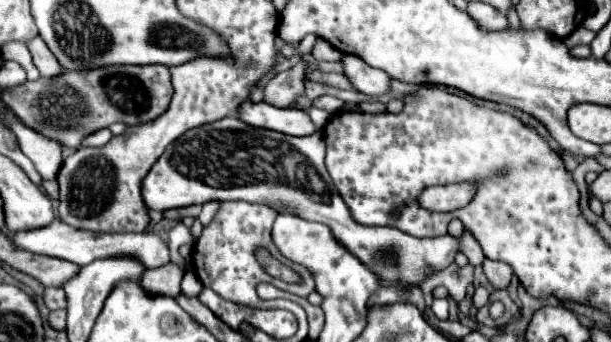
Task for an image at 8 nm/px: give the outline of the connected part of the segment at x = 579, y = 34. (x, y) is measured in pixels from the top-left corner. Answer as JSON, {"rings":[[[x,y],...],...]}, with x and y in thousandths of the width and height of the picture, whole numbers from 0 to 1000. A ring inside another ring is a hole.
{"rings":[[[944,82],[928,117],[921,117],[931,140],[944,135],[944,129],[964,129],[967,111],[974,111],[974,94],[964,94],[964,88],[954,88],[954,82]]]}

